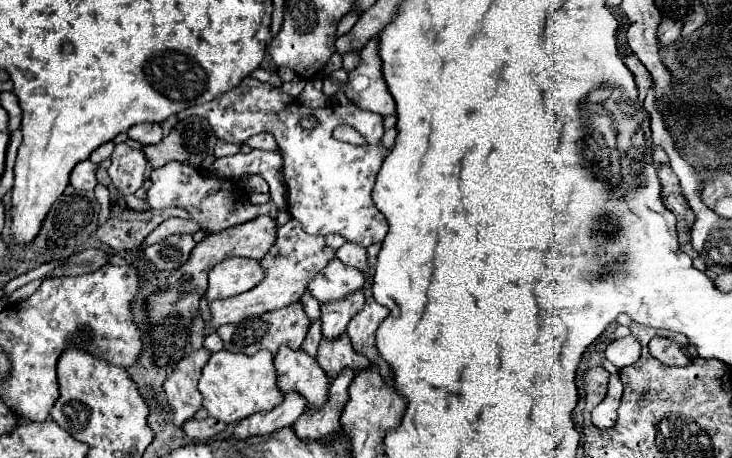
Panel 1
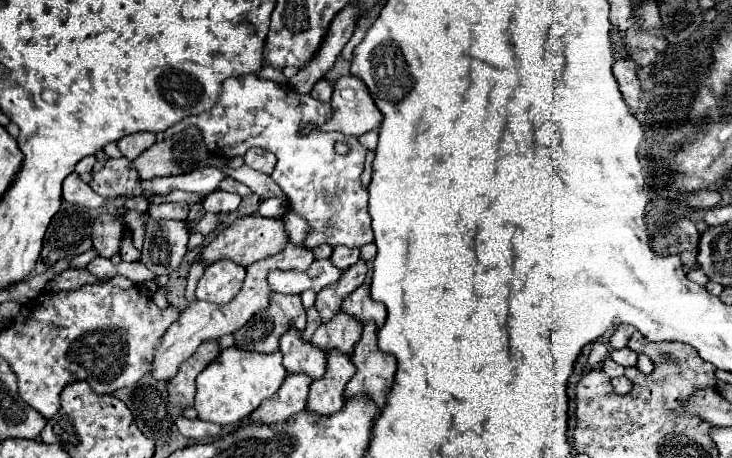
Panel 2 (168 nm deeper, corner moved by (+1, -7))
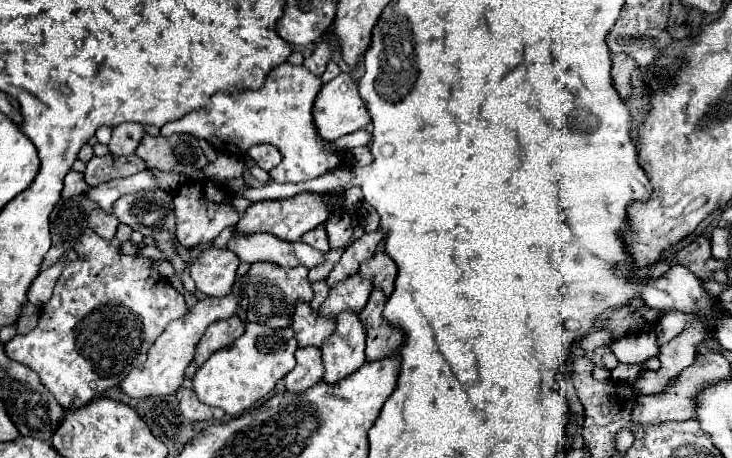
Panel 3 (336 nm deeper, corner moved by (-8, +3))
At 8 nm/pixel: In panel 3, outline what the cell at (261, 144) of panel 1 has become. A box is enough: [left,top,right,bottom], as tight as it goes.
[247,144,281,170]

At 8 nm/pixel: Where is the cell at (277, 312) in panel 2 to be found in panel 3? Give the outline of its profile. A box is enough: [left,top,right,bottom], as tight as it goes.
[247,262,313,328]

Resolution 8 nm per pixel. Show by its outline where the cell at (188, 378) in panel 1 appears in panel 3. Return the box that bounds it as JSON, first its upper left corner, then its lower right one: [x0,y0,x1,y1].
[193,316,245,368]

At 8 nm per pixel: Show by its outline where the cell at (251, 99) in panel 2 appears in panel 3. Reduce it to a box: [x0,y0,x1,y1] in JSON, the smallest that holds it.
[161,64,343,183]

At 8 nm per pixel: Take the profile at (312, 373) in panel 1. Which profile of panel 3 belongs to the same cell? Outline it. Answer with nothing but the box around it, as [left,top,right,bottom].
[291,302,335,348]

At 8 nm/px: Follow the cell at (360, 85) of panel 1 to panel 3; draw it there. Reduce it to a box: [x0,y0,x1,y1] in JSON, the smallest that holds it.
[313,74,371,140]

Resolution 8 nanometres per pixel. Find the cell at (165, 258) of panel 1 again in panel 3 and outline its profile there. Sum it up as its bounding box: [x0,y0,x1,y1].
[113,190,197,310]

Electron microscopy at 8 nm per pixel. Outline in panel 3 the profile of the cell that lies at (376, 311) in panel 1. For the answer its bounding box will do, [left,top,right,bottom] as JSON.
[357,252,397,296]

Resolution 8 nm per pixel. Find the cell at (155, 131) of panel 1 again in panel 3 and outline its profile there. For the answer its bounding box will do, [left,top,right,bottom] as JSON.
[109,124,145,156]

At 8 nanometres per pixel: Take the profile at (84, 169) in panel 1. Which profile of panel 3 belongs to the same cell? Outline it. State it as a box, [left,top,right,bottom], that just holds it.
[63,170,89,198]

